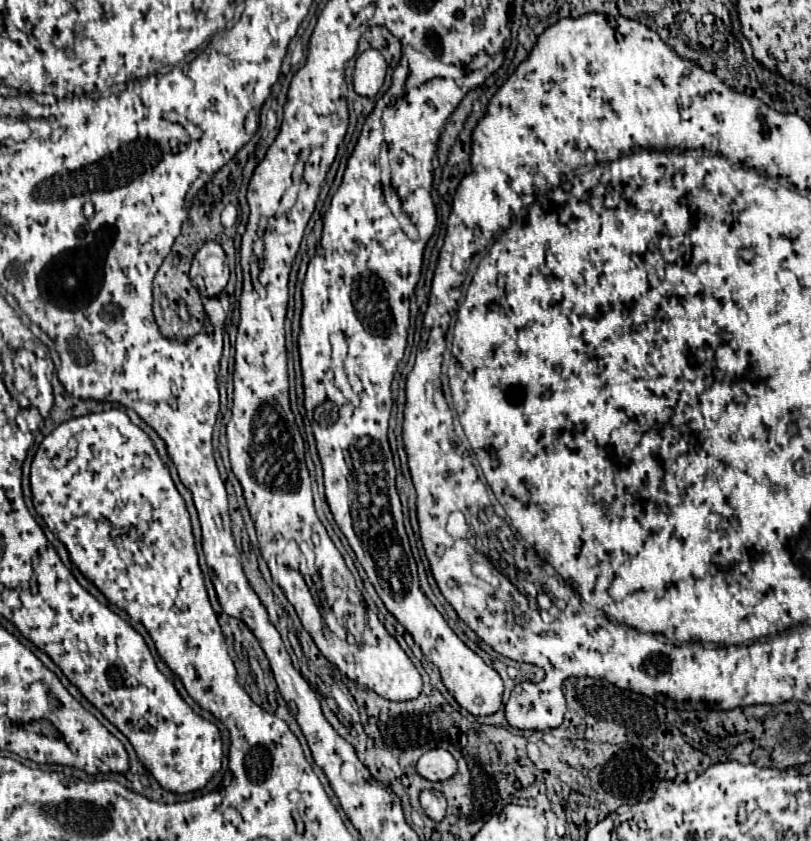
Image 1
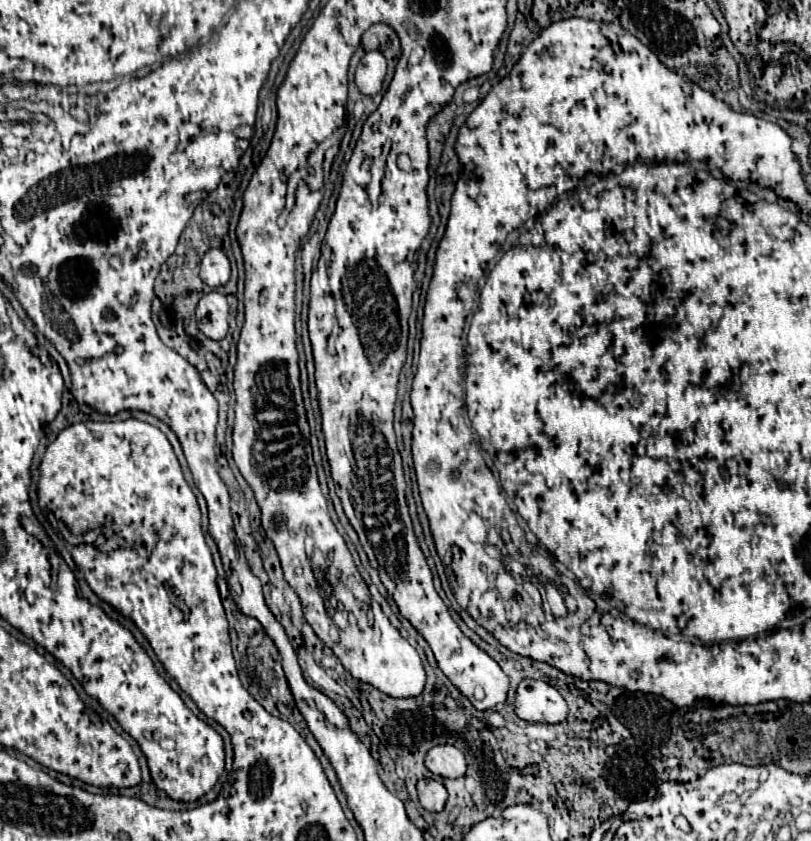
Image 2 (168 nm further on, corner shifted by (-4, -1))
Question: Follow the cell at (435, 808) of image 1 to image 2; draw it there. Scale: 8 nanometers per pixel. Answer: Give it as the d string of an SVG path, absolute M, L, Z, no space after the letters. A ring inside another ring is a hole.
M419 780L417 782L419 802L427 812L441 812L447 802L447 790L437 780Z

